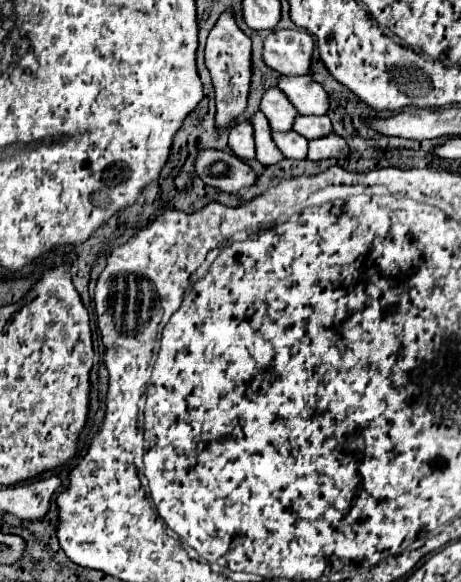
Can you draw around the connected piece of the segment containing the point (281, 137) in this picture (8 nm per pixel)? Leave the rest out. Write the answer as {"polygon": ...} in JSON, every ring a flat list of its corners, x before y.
{"polygon":[[294,130,290,132,272,132,272,140,284,154,284,158,294,158,294,160,304,160,308,152,308,140]]}

